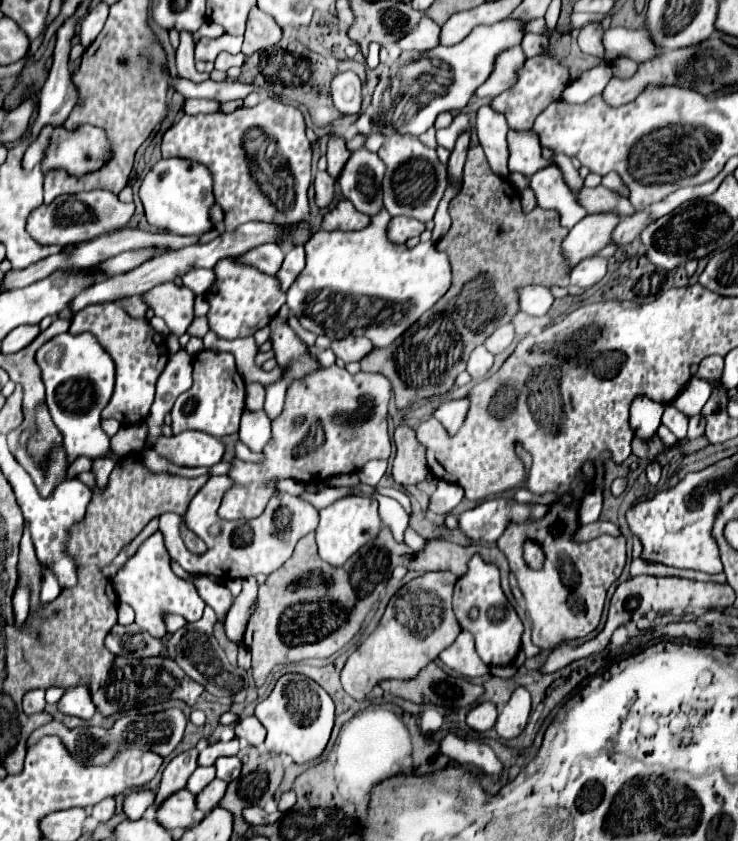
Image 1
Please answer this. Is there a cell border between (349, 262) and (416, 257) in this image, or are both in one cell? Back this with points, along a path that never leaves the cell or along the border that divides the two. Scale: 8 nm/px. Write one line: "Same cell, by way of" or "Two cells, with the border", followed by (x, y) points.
Same cell, by way of (410, 270)

